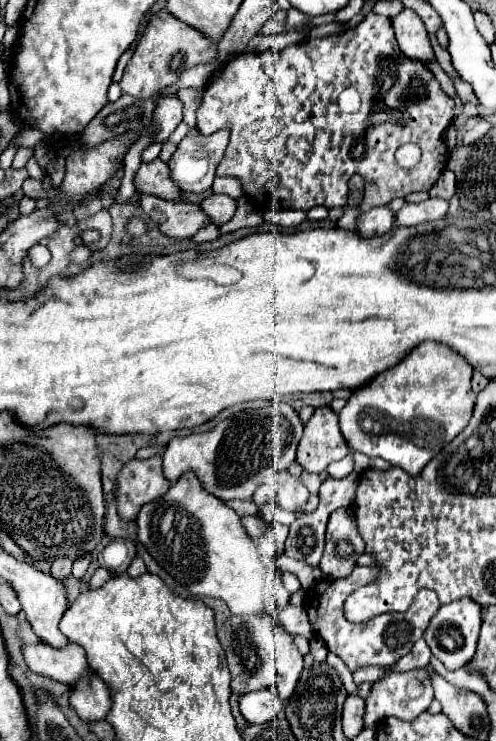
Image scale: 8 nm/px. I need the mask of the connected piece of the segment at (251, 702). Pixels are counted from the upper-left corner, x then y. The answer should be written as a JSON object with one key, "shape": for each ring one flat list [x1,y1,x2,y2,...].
{"shape":[[259,689,243,695,239,709,247,723,269,723,281,711,281,699,273,689]]}

